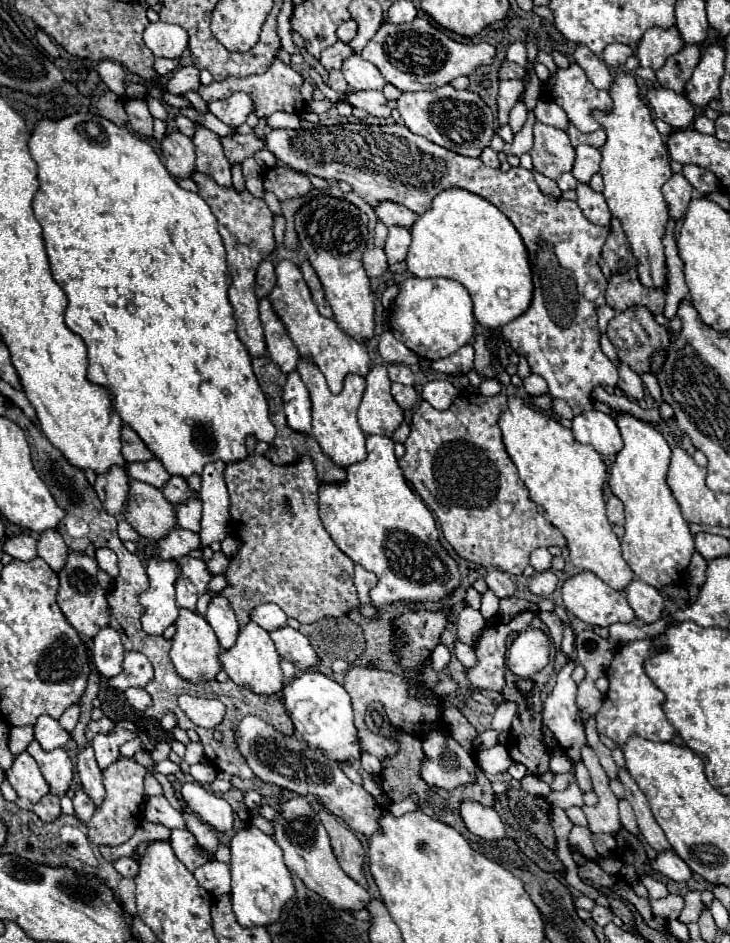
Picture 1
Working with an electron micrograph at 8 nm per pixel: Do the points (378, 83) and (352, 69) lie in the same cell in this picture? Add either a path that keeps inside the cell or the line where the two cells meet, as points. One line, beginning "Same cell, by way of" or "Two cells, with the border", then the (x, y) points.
Same cell, by way of (365, 74)

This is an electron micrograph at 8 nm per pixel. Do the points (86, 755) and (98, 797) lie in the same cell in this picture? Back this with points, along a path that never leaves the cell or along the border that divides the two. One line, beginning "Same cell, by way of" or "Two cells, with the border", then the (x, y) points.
Same cell, by way of (82, 766)

